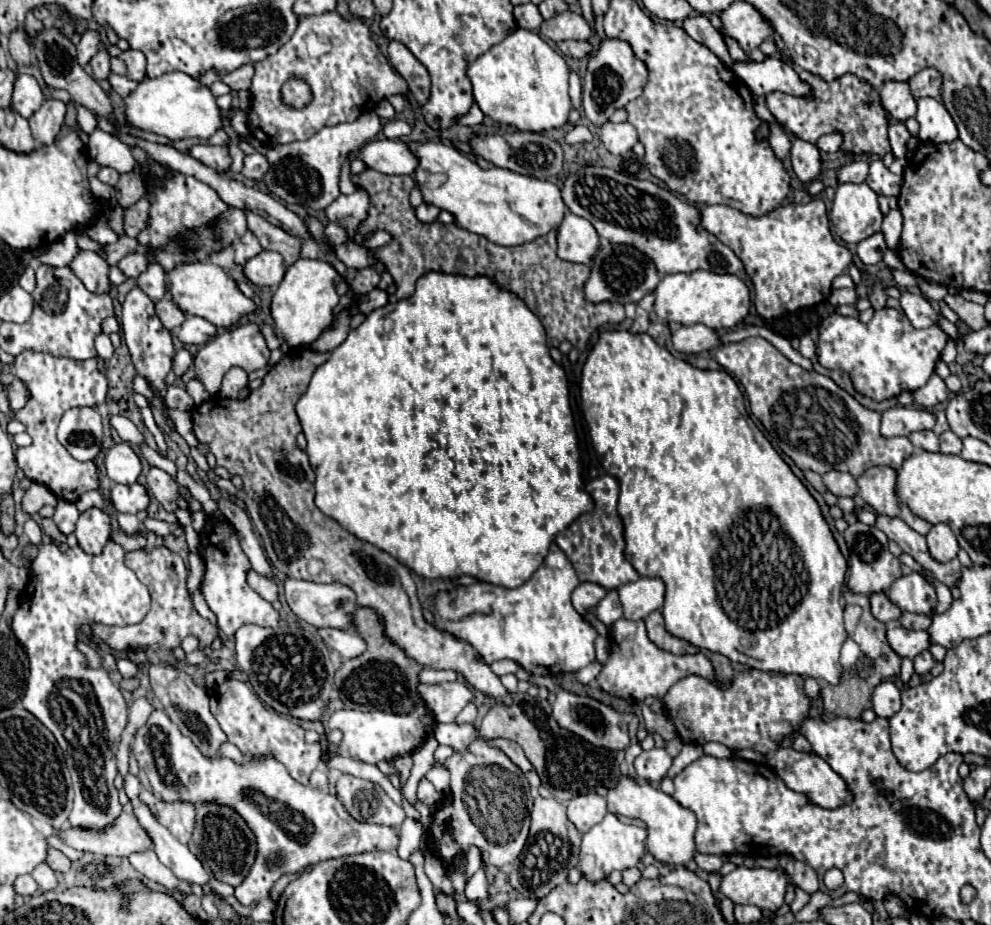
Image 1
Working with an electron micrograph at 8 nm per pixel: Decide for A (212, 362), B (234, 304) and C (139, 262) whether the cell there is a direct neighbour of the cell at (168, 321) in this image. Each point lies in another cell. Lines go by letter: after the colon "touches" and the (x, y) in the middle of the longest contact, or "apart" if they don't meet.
A: apart
B: touches (176, 305)
C: apart

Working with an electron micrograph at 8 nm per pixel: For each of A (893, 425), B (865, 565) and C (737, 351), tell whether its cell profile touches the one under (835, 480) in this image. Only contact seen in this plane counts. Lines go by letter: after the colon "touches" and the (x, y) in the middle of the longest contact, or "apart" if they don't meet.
A: apart
B: apart
C: touches (841, 471)

